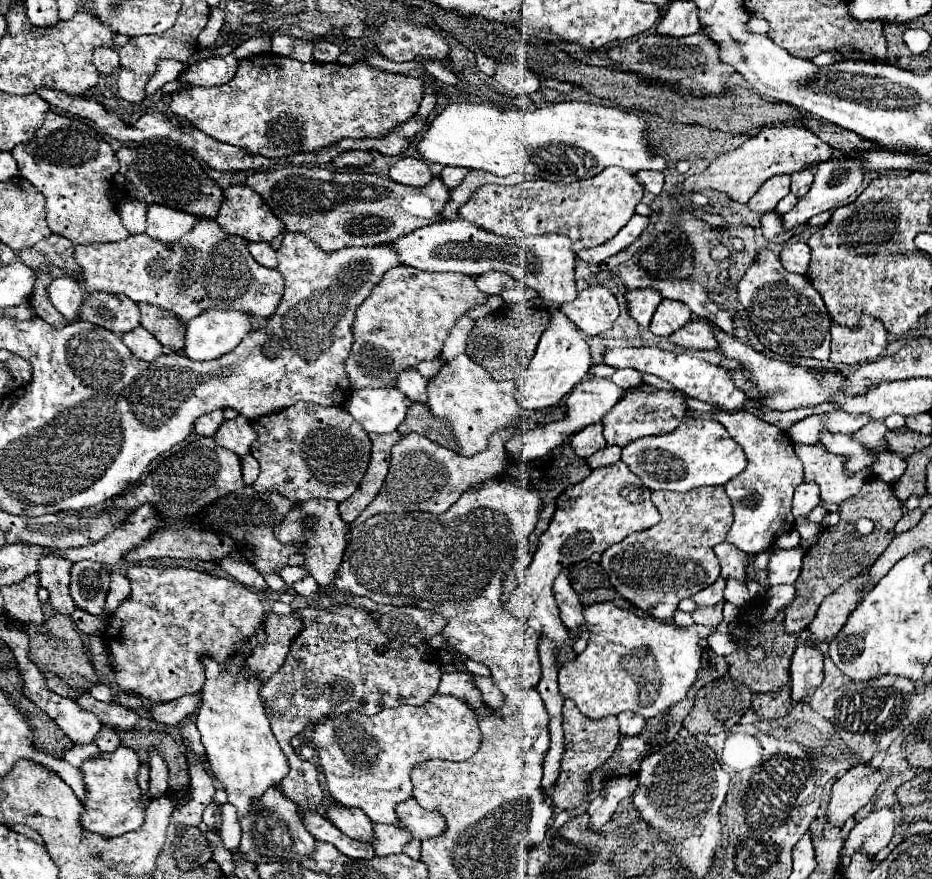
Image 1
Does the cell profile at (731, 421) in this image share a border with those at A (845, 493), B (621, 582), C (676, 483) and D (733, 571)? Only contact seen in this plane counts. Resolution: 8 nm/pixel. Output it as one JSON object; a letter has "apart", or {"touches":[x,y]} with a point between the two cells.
{"A":{"touches":[800,461]},"B":{"touches":[732,510]},"C":{"touches":[731,438]},"D":{"touches":[738,548]}}

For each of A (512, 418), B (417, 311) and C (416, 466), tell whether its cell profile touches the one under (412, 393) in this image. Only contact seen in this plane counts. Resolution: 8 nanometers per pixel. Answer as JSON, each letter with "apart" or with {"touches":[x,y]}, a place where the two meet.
{"A":{"touches":[426,391]},"B":{"touches":[402,372]},"C":"apart"}

